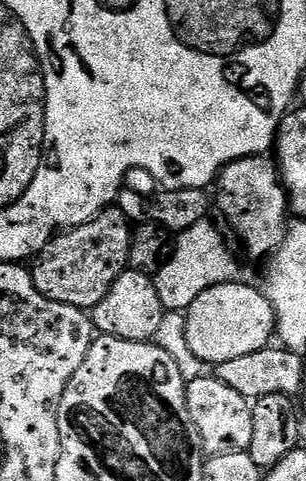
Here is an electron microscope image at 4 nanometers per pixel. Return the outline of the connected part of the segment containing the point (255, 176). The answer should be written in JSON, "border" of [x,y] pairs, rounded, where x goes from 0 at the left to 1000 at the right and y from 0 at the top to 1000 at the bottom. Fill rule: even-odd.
{"border":[[[879,322],[814,324],[742,341],[706,376],[706,432],[739,455],[735,472],[778,489],[784,505],[824,538],[853,543],[892,530],[922,509],[941,472],[941,401],[925,385],[915,351]]]}

